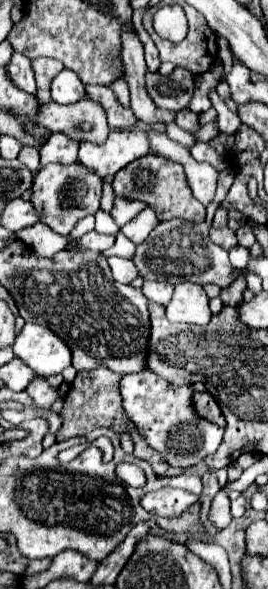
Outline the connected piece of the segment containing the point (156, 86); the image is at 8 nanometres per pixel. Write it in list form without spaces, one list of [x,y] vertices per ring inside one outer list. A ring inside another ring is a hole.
[[[175,67],[175,71],[167,77],[159,73],[147,73],[147,93],[161,109],[177,113],[189,107],[189,101],[193,97],[193,87],[195,87],[195,77],[191,75],[191,71],[185,71],[183,67]]]

